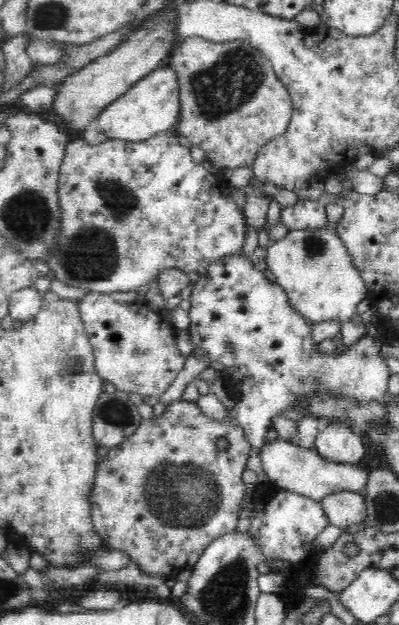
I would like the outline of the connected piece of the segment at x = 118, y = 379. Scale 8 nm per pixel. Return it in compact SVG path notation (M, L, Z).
M87 292L83 299L78 301L78 310L85 331L90 339L94 351L94 363L98 374L106 382L113 383L122 392L138 393L141 396L163 395L177 374L185 367L185 356L177 350L173 339L176 330L169 323L165 312L153 312L145 305L133 303L117 303L109 294Z

